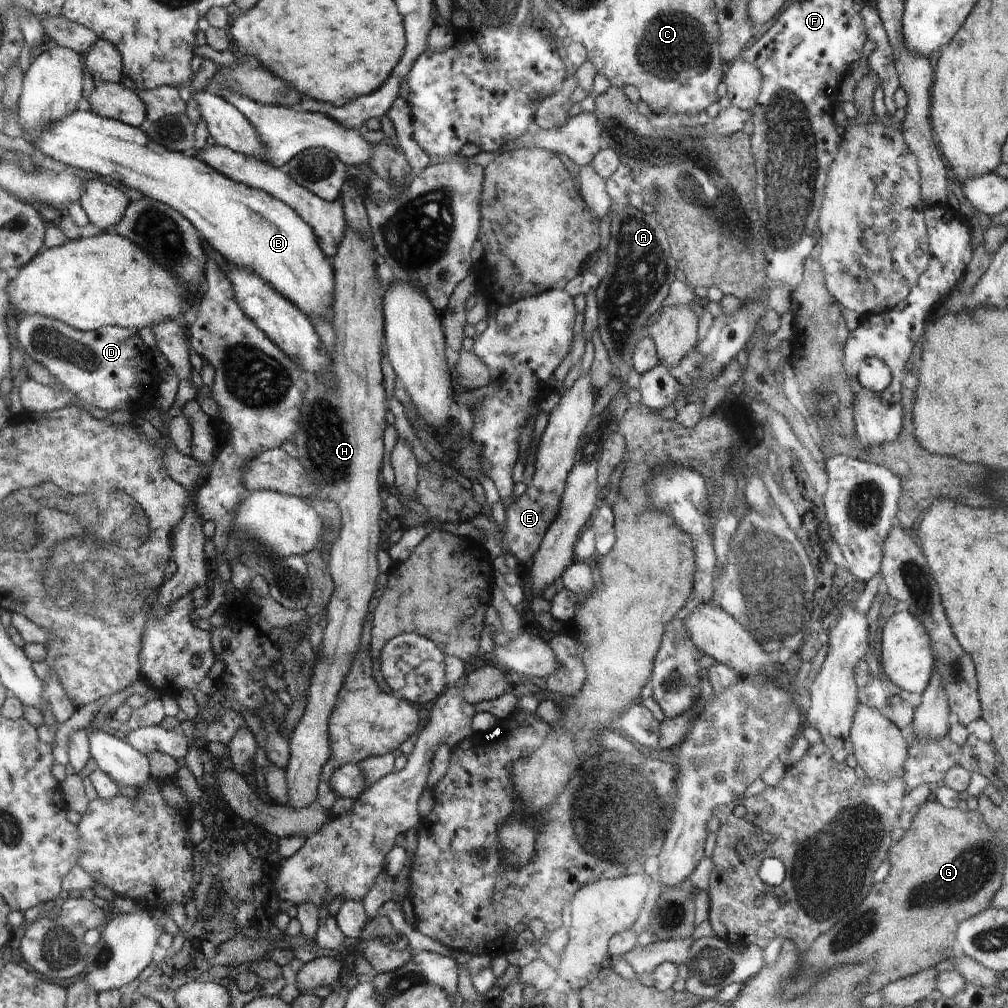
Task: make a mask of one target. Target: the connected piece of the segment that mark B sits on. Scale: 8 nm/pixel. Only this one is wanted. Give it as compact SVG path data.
M78 110L60 121L58 125L52 125L51 129L46 129L43 133L34 133L30 144L56 161L74 168L85 169L102 177L113 178L117 183L136 189L145 197L167 203L184 214L196 226L202 237L221 253L227 262L258 274L289 302L299 307L303 314L308 314L308 317L320 316L331 322L334 316L332 304L334 304L335 294L332 268L312 228L296 211L276 199L274 195L236 182L235 179L215 170L210 164L199 160L198 156L168 151L164 146L153 142L142 128L101 116L92 110L88 112Z

